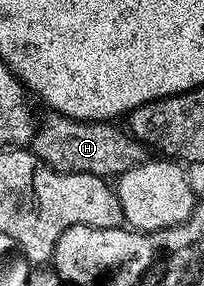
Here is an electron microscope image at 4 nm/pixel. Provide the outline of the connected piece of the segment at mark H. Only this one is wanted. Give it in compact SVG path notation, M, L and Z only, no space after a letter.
M52 112L47 116L36 127L31 150L39 160L58 172L89 173L107 180L135 168L146 157L146 145L114 123L73 121L68 116Z

